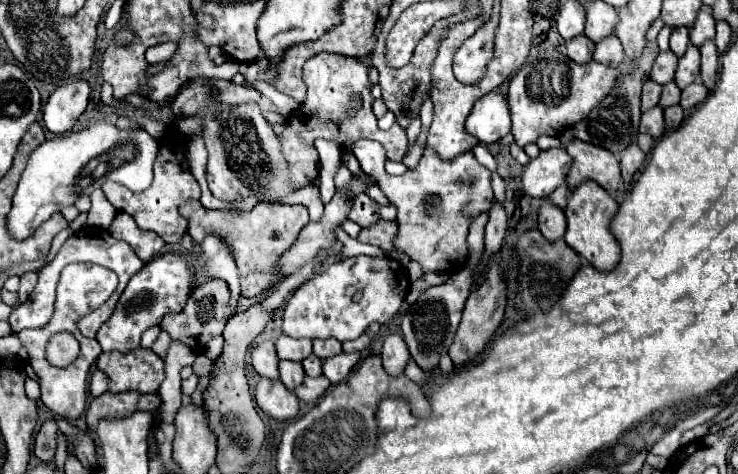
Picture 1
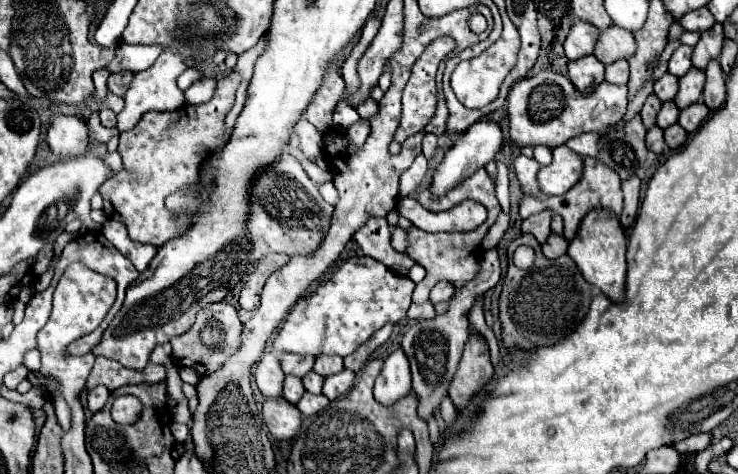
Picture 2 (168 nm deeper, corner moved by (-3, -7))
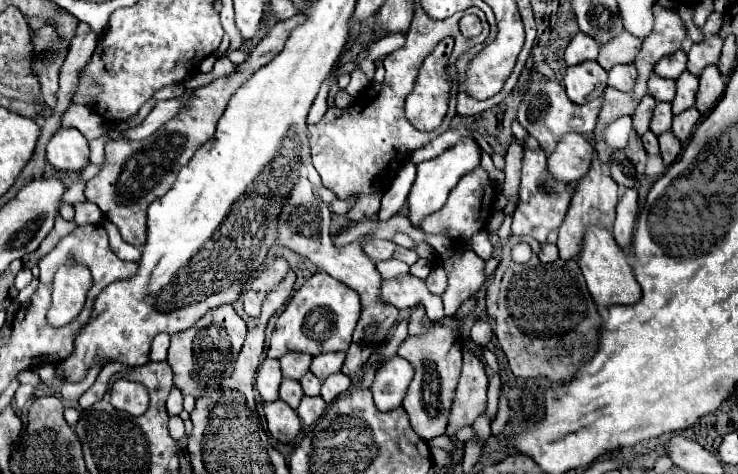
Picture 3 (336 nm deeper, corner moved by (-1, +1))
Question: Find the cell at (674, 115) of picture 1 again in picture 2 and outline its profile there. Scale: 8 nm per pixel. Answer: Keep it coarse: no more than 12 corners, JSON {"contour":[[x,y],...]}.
{"contour":[[678,123],[664,129],[664,139],[672,151],[686,143],[688,135]]}

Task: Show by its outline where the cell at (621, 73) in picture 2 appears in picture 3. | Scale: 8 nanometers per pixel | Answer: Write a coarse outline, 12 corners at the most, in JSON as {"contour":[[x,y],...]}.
{"contour":[[632,63],[608,71],[608,85],[630,91],[636,81]]}

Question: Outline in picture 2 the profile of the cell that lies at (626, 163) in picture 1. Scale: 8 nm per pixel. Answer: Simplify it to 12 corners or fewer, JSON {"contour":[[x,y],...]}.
{"contour":[[626,179],[620,225],[628,229],[640,207],[640,179]]}

